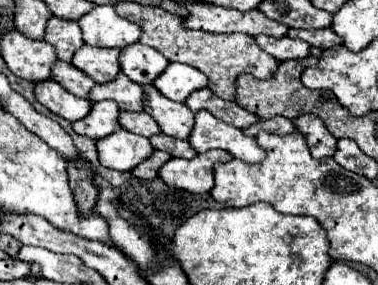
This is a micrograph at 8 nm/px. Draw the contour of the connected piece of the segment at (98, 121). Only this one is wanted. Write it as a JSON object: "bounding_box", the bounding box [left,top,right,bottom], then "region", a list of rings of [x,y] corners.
{"bounding_box":[72,101,120,141],"region":[[[100,101],[92,105],[90,113],[84,119],[72,123],[72,127],[76,133],[98,141],[120,129],[118,119],[120,119],[120,107],[116,105],[116,101]]]}

